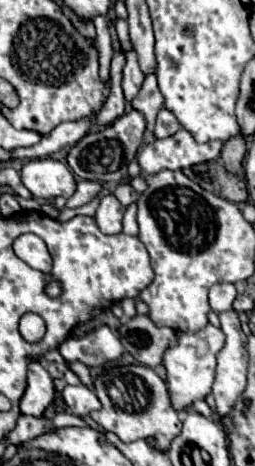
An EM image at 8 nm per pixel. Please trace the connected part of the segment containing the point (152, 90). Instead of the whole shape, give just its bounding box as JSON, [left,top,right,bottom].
[132,72,164,124]

